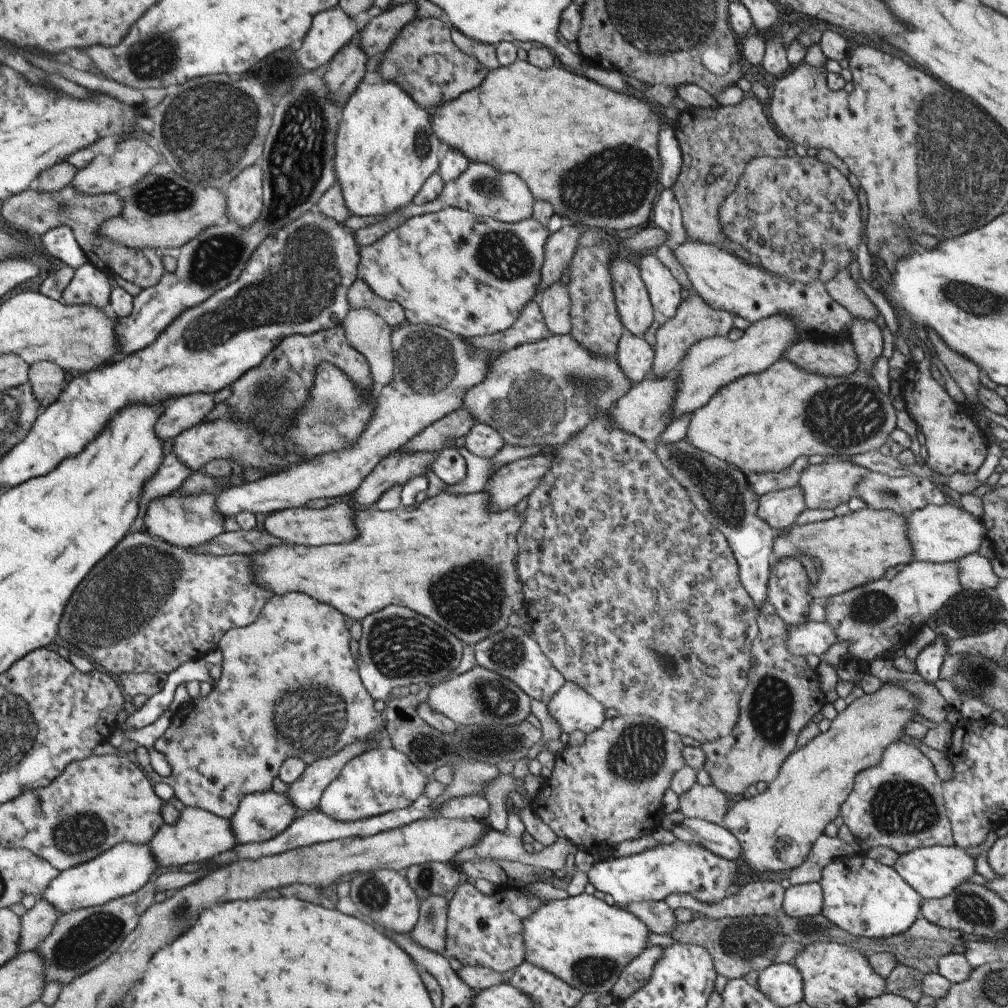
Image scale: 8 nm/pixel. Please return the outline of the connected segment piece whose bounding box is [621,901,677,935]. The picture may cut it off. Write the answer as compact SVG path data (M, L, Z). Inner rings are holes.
M627 902L625 912L631 912L637 920L641 920L654 934L665 934L675 926L674 910L665 902Z

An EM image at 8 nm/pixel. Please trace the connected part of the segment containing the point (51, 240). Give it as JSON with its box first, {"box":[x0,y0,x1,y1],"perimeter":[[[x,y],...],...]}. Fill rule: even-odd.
{"box":[40,226,87,270],"perimeter":[[[67,226],[51,228],[40,239],[43,248],[51,254],[51,257],[64,262],[67,267],[75,270],[87,262],[84,250],[77,245],[71,230]]]}

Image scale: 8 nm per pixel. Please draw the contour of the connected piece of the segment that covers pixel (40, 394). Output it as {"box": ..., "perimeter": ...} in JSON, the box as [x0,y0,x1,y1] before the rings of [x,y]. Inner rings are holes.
{"box":[27,361,65,411],"perimeter":[[[40,361],[29,364],[27,382],[33,398],[37,400],[37,408],[42,411],[55,402],[63,389],[65,374],[57,364],[50,361]]]}

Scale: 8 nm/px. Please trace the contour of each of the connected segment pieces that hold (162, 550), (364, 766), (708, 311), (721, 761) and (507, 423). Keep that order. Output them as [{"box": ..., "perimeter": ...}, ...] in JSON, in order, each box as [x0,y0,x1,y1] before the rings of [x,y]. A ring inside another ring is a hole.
[{"box":[57,530,272,675],"perimeter":[[[133,530],[79,582],[79,588],[75,588],[63,608],[57,632],[69,647],[83,652],[109,675],[121,672],[168,675],[181,664],[215,650],[229,628],[251,624],[272,595],[267,588],[253,582],[249,555],[201,554],[157,538],[153,540],[145,531]]]},{"box":[317,745,432,822],"perimeter":[[[387,745],[364,751],[351,758],[334,780],[331,780],[317,804],[317,810],[339,822],[365,820],[388,811],[408,808],[432,776],[425,776],[415,768],[405,754]]]},{"box":[650,294,734,378],"perimeter":[[[691,294],[689,298],[682,300],[675,315],[669,320],[662,321],[655,332],[655,343],[651,346],[653,364],[651,364],[650,377],[665,378],[671,375],[681,362],[683,354],[687,354],[689,346],[693,346],[695,342],[715,336],[726,338],[727,333],[733,327],[733,318],[734,316],[727,314],[725,310],[710,308],[697,294]]]},{"box":[699,614,824,796],"perimeter":[[[757,614],[757,634],[751,640],[751,666],[747,672],[747,685],[739,694],[739,710],[737,710],[737,722],[726,736],[719,736],[711,742],[699,742],[703,752],[703,769],[707,772],[711,786],[723,792],[725,796],[733,796],[745,792],[749,785],[757,782],[769,783],[777,770],[779,764],[796,748],[795,738],[801,732],[807,722],[811,722],[814,714],[821,710],[824,705],[824,697],[820,692],[816,678],[816,670],[811,670],[801,656],[791,656],[785,638],[787,628],[785,624],[775,615]]]},{"box":[459,333,631,450],"perimeter":[[[569,333],[550,335],[495,356],[493,362],[489,362],[483,382],[463,394],[459,408],[465,408],[473,422],[485,422],[495,428],[505,445],[543,446],[549,450],[585,428],[597,414],[611,410],[613,404],[627,394],[631,384],[617,366],[615,354],[611,358],[593,356]]]}]

